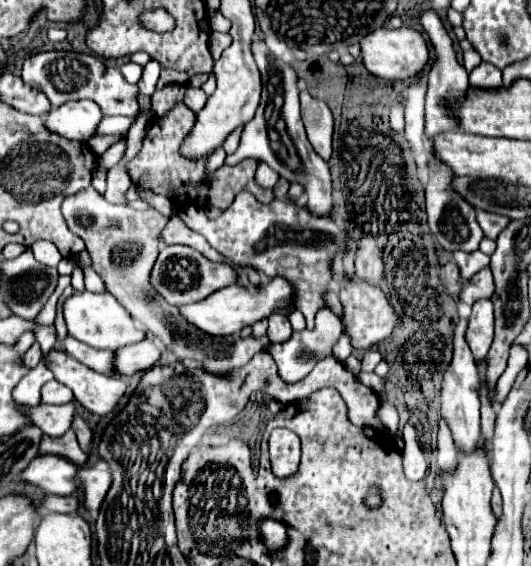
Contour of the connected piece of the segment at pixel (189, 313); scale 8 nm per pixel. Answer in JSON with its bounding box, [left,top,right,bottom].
[180,278,292,338]

